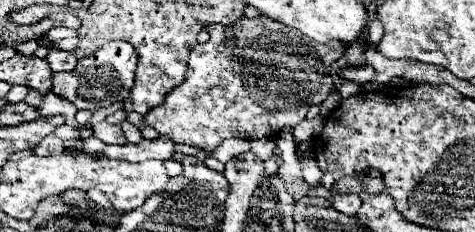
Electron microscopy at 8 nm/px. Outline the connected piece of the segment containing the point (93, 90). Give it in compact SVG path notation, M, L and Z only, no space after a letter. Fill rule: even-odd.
M108 42L100 50L96 50L92 56L78 60L78 66L72 72L56 72L52 76L52 92L68 102L72 102L78 110L96 110L110 106L114 102L124 102L128 98L128 92L132 88L134 80L134 70L136 70L136 52L128 42Z

